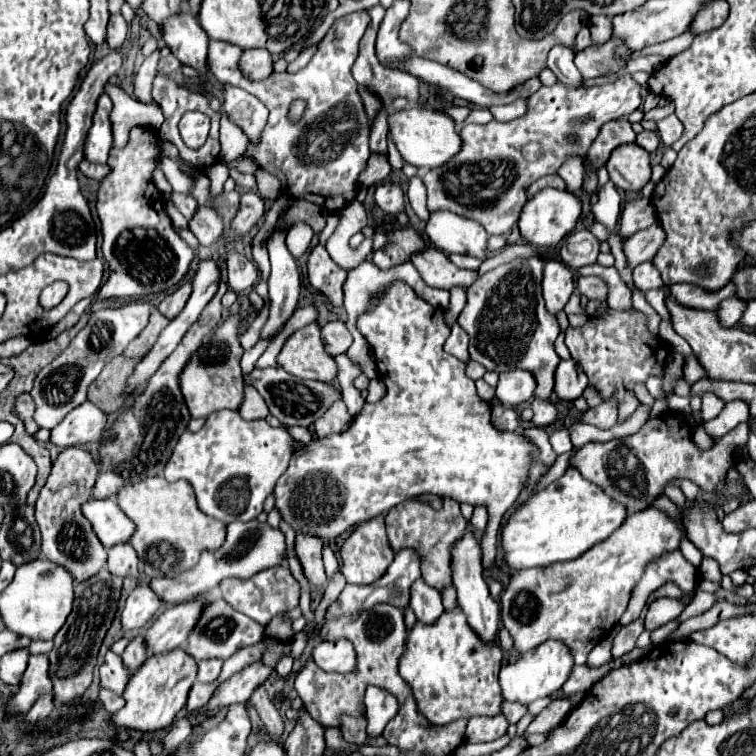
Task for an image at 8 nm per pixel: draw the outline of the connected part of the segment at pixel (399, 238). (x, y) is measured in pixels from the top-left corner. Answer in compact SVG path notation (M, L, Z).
M396 227L390 233L390 243L372 255L372 263L380 269L390 269L410 261L410 257L424 247L424 239L412 227Z

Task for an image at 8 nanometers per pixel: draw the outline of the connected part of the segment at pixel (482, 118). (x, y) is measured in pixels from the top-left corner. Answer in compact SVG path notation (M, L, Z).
M476 107L476 109L472 109L472 113L470 113L470 117L466 119L466 123L490 123L494 117L492 117L492 113L488 111L488 109L480 109L480 107Z

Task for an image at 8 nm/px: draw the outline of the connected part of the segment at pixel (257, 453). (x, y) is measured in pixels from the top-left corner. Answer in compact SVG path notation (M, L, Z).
M238 411L210 415L198 433L184 431L164 467L168 481L186 479L198 497L198 507L222 521L252 521L262 513L266 497L294 455L294 439L284 427L270 427L264 419L246 421Z

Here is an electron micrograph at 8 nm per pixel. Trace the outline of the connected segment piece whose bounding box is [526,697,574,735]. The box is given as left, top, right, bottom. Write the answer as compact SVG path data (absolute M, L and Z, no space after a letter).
M560 697L556 701L552 701L530 725L526 735L530 733L548 733L550 729L554 729L558 723L562 723L566 719L566 715L570 713L570 709L574 707L574 703L568 697Z

